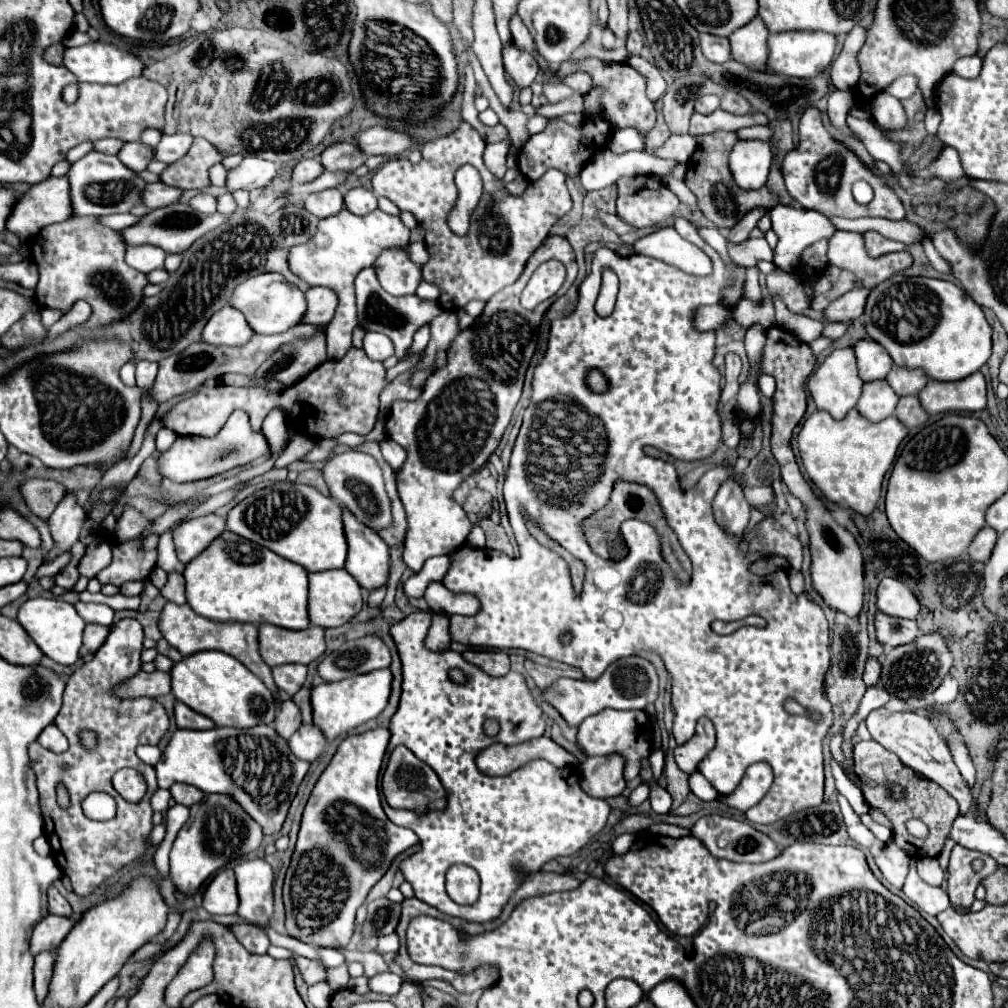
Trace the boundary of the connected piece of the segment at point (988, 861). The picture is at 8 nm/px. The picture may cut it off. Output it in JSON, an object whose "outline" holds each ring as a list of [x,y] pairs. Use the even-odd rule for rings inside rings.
{"outline":[[[954,846],[948,864],[948,896],[954,906],[970,906],[974,902],[974,890],[990,872],[994,872],[996,860],[982,852],[974,852],[962,846]],[[982,860],[982,868],[974,870],[972,862]]]}

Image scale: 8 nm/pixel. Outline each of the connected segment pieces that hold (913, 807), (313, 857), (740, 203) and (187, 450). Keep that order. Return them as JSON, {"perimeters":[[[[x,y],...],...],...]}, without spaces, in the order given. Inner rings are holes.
{"perimeters":[[[[876,740],[858,742],[854,746],[854,762],[864,800],[870,808],[878,808],[892,822],[892,834],[896,834],[894,842],[902,846],[910,858],[916,860],[926,856],[938,856],[944,840],[950,834],[952,822],[958,816],[958,802],[948,792],[944,792],[944,788],[904,766],[894,752],[886,750]],[[912,818],[918,818],[928,826],[928,838],[914,838],[906,830],[906,822]]],[[[388,728],[344,738],[310,794],[284,886],[286,930],[300,942],[346,948],[354,932],[356,910],[364,904],[370,888],[398,854],[418,844],[412,830],[392,824],[382,810],[378,774],[388,740]]],[[[716,130],[712,134],[704,134],[698,136],[696,142],[696,152],[692,154],[692,158],[688,160],[688,172],[686,172],[686,186],[696,194],[698,198],[698,206],[700,210],[706,214],[708,220],[712,220],[716,226],[724,226],[724,228],[732,228],[734,224],[738,224],[738,220],[742,220],[742,216],[746,212],[750,212],[752,208],[758,208],[760,204],[778,204],[780,196],[776,192],[772,192],[768,186],[762,186],[758,190],[742,190],[734,178],[732,172],[728,168],[728,154],[732,150],[732,146],[736,144],[738,136],[736,132],[724,132],[724,130]]],[[[236,410],[224,424],[222,432],[214,438],[178,436],[178,440],[172,444],[172,448],[160,456],[158,466],[160,466],[160,474],[164,478],[170,478],[174,482],[192,482],[192,480],[202,480],[202,478],[222,474],[236,466],[244,466],[262,454],[268,454],[268,444],[266,444],[262,432],[254,432],[250,428],[248,414],[242,410]]]]}

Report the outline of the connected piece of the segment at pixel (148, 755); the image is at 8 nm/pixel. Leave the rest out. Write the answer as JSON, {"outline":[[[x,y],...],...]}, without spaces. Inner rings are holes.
{"outline":[[[140,746],[140,748],[136,750],[136,754],[138,754],[138,758],[140,758],[142,762],[146,762],[146,764],[150,764],[150,766],[154,766],[154,764],[160,760],[160,756],[162,756],[162,752],[160,752],[158,746]]]}

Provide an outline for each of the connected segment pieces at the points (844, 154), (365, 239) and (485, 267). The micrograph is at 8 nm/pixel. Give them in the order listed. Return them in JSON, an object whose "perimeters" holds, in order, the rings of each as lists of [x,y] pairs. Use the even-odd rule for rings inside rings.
{"perimeters":[[[[806,108],[800,118],[800,142],[794,150],[790,150],[782,160],[782,174],[786,182],[788,194],[804,208],[816,210],[824,216],[842,216],[842,218],[862,218],[862,216],[878,216],[890,220],[905,218],[904,204],[896,196],[896,192],[880,178],[874,170],[870,170],[852,150],[834,140],[822,124],[822,112],[818,108]],[[856,180],[866,180],[874,188],[874,198],[868,204],[858,204],[852,196],[852,184]]],[[[342,210],[336,216],[324,218],[318,224],[318,236],[310,244],[294,248],[290,254],[290,268],[310,286],[328,286],[338,294],[338,312],[334,320],[326,326],[328,358],[340,360],[352,348],[352,330],[356,328],[356,296],[354,296],[354,278],[362,268],[368,268],[378,258],[382,248],[400,248],[408,244],[410,230],[402,224],[400,216],[390,216],[382,210],[374,210],[368,216],[354,216],[348,210]]],[[[460,122],[452,134],[428,140],[426,146],[422,146],[422,160],[416,166],[410,164],[410,160],[386,162],[372,176],[374,194],[392,200],[400,210],[410,210],[426,230],[426,244],[434,256],[424,264],[424,280],[438,286],[438,302],[444,310],[462,308],[470,300],[488,300],[502,288],[514,284],[532,252],[548,236],[550,228],[572,208],[566,176],[556,170],[548,170],[540,180],[530,182],[528,194],[508,194],[502,182],[486,170],[484,144],[482,136],[468,122]],[[464,164],[477,167],[482,174],[484,196],[470,222],[470,232],[460,238],[448,228],[446,216],[458,198],[454,174],[458,166]]]]}

